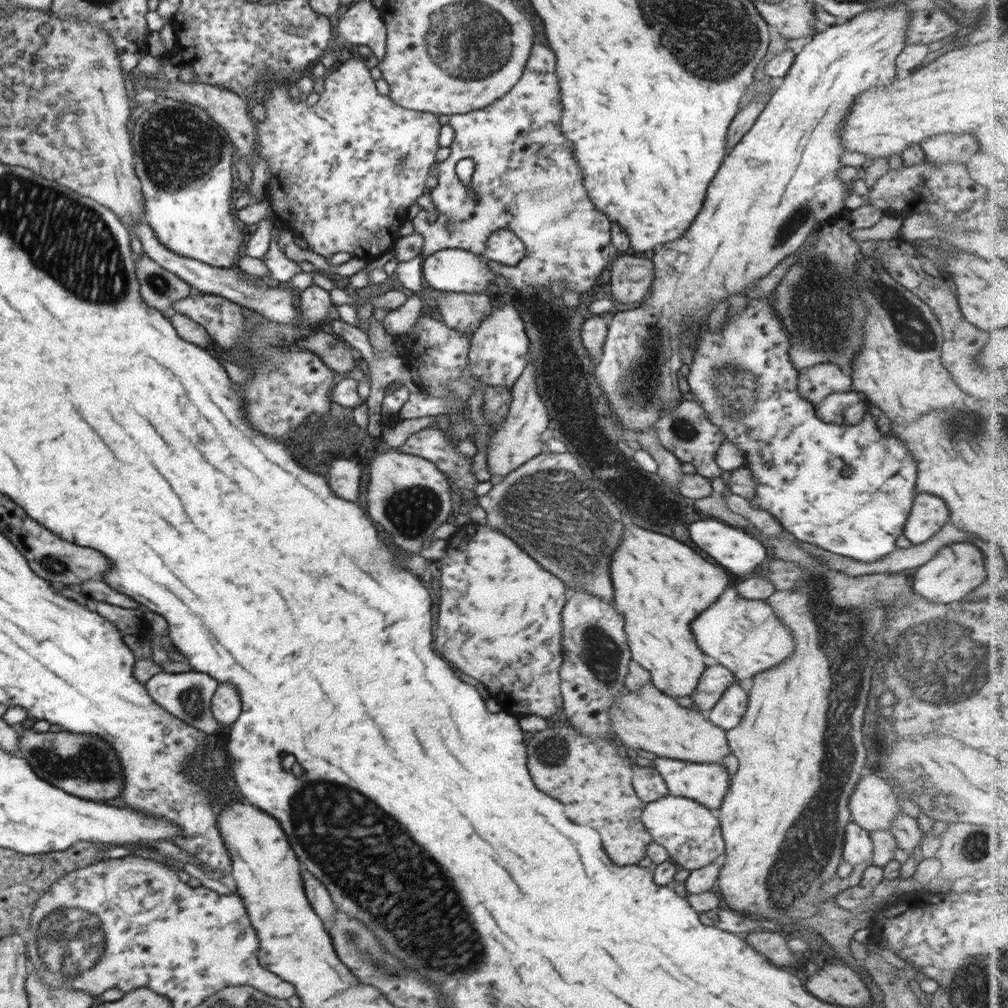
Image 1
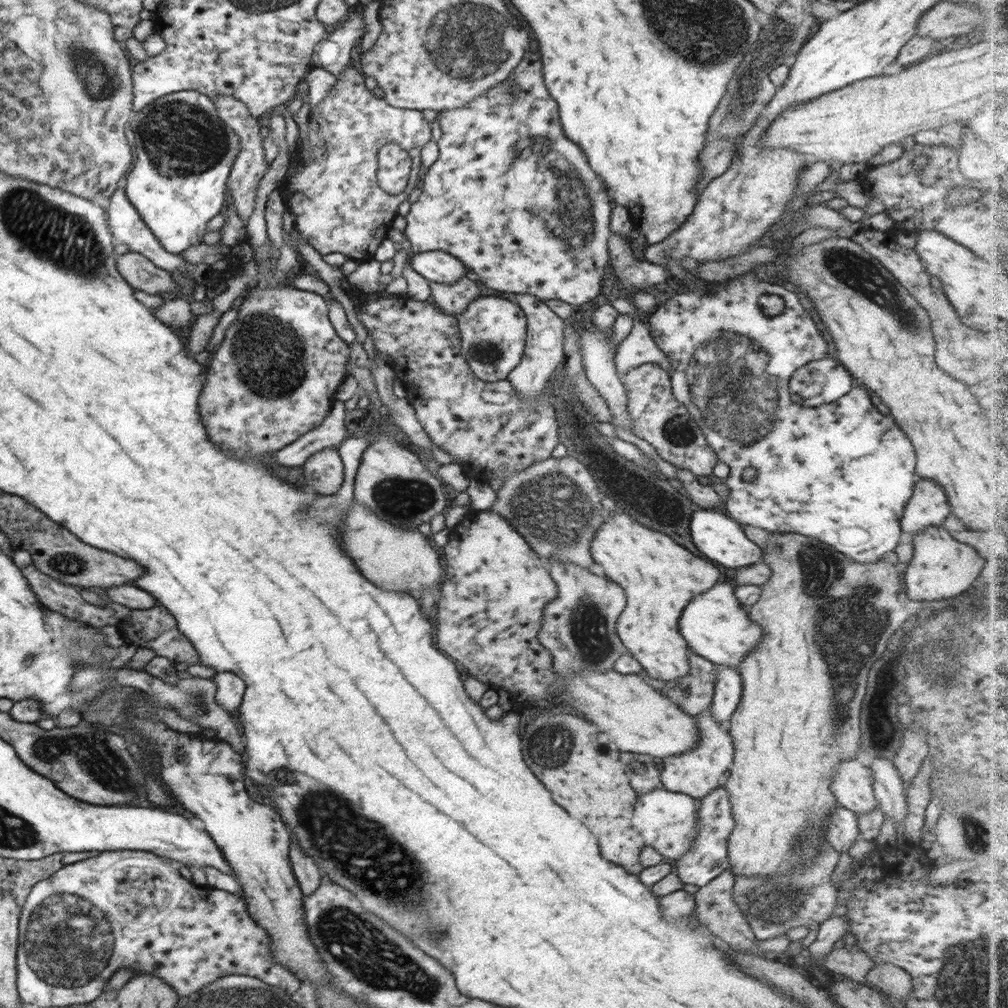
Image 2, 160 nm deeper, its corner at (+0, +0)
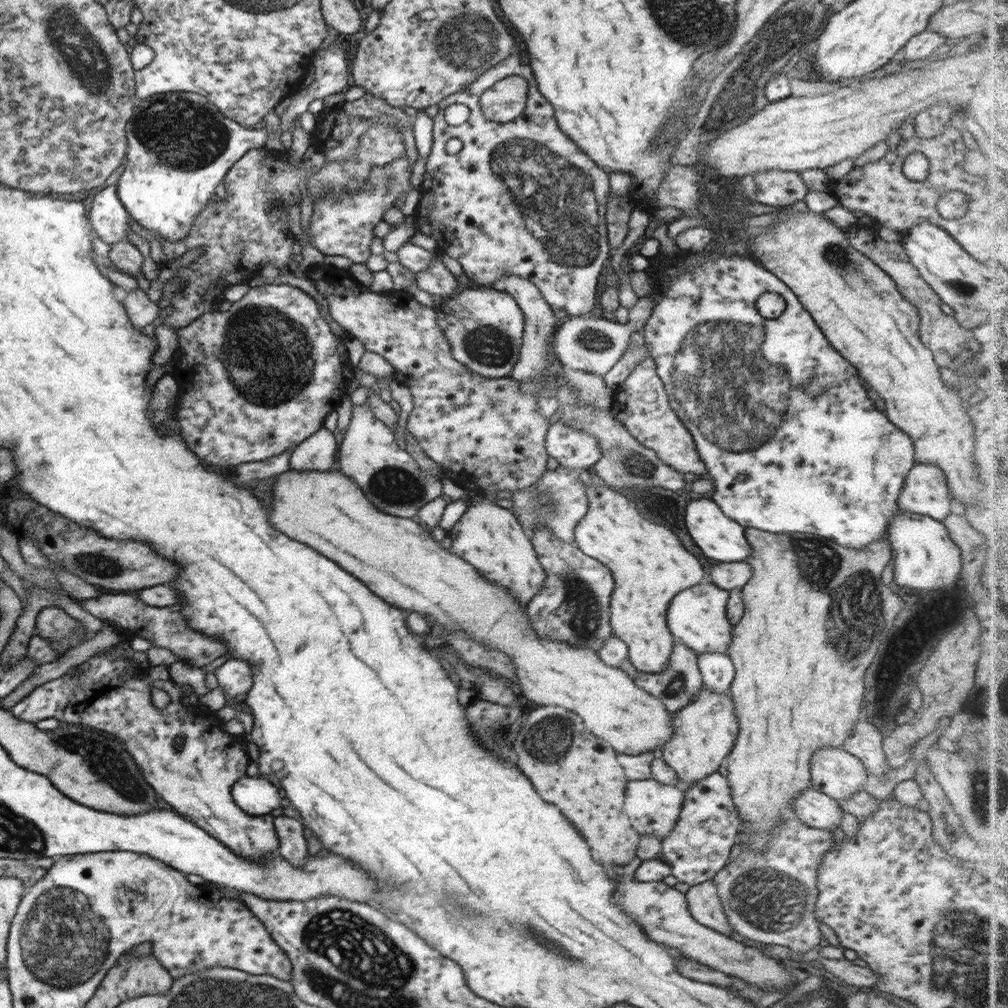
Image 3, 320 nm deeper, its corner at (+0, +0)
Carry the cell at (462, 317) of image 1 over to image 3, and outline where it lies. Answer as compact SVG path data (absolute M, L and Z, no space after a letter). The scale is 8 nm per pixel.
M434 259L425 271L415 273L415 280L422 290L437 294L444 300L455 297L458 292L456 276L440 259Z

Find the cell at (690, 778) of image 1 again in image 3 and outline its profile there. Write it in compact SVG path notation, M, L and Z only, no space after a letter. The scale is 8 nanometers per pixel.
M704 687L691 703L672 714L673 733L663 746L663 759L676 771L678 787L682 790L716 772L720 764L727 759L739 733L734 707L730 695L708 692L708 687Z

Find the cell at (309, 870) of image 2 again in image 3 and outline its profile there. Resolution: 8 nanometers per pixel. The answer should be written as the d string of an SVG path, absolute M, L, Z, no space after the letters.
M282 814L274 818L273 825L279 840L278 854L291 862L292 866L300 868L309 855L304 837L304 824L296 818Z

